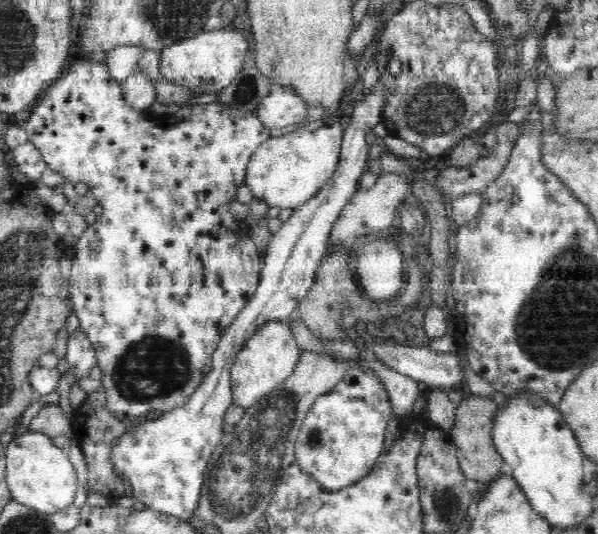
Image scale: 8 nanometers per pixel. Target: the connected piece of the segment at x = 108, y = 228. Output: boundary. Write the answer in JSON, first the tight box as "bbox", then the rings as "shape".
{"bbox":[24,55,272,421],"shape":[[[77,55],[66,68],[65,75],[59,77],[42,96],[41,102],[38,102],[31,111],[24,127],[28,140],[39,148],[48,167],[60,172],[64,178],[87,183],[95,195],[96,202],[100,202],[102,206],[101,214],[96,216],[96,220],[89,222],[70,252],[73,257],[68,279],[68,295],[72,312],[79,319],[80,330],[89,339],[96,353],[98,366],[103,371],[101,381],[103,388],[107,390],[106,406],[119,421],[136,420],[140,415],[151,413],[152,410],[158,412],[171,410],[192,398],[205,380],[221,337],[235,322],[245,305],[252,300],[260,281],[262,257],[259,253],[257,256],[243,254],[249,252],[249,248],[243,250],[239,240],[249,236],[247,232],[229,232],[229,230],[237,230],[237,224],[229,211],[228,201],[235,198],[237,188],[246,178],[249,161],[252,160],[253,154],[256,154],[259,145],[272,137],[271,131],[256,114],[229,109],[219,103],[194,106],[190,109],[191,120],[177,120],[173,132],[165,130],[164,124],[159,128],[155,120],[144,118],[144,112],[135,112],[123,103],[121,85],[109,76],[109,71],[103,62],[91,63],[86,56]]]}

